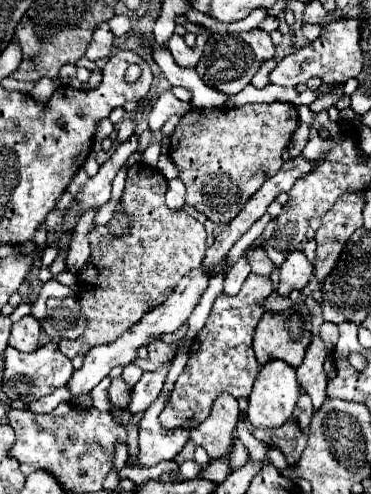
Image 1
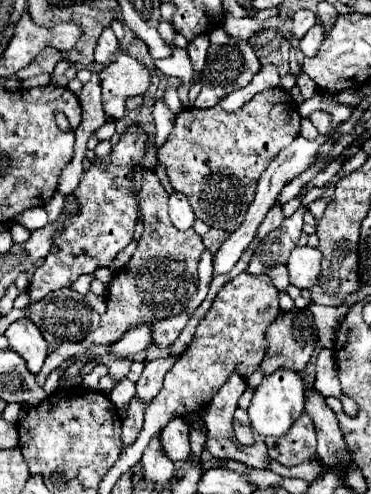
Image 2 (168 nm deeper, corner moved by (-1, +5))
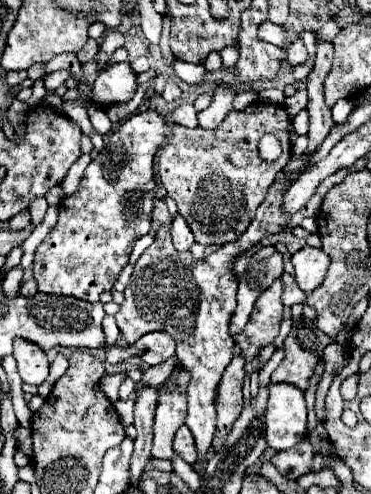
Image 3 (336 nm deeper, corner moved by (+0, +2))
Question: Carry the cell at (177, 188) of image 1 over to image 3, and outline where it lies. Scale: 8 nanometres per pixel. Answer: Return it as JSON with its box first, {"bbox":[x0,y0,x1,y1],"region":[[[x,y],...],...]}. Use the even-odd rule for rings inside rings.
{"bbox":[171,215,193,251],"region":[[[177,215],[173,221],[171,237],[173,237],[173,245],[177,247],[177,251],[189,251],[193,245],[193,233],[189,231],[189,227],[187,227],[185,219],[181,219],[181,215]]]}

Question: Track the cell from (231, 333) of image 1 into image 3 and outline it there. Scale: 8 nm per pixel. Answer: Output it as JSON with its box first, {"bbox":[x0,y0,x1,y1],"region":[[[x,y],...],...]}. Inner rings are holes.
{"bbox":[235,279,283,361],"region":[[[277,279],[257,299],[245,331],[235,339],[235,343],[241,347],[241,355],[245,357],[245,361],[255,359],[259,349],[269,345],[277,337],[279,325],[283,321],[281,293],[283,293],[283,283]]]}

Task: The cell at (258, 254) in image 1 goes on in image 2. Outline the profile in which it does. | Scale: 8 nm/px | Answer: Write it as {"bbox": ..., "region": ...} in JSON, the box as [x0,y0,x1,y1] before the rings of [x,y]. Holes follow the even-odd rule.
{"bbox":[266,266,288,290],"region":[[[286,266],[268,268],[266,274],[272,278],[272,282],[274,282],[274,286],[276,286],[278,290],[286,290],[286,288],[288,288],[288,270],[286,270]]]}

